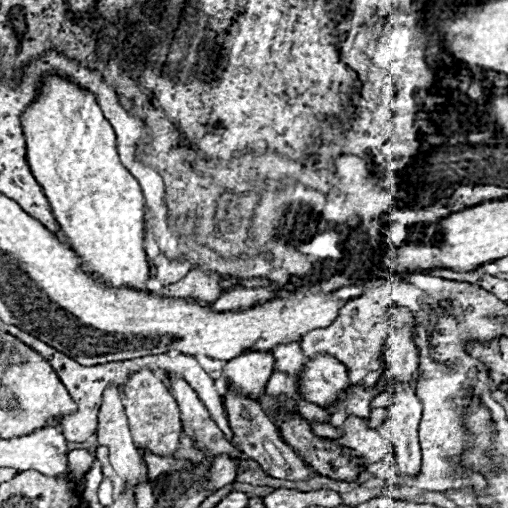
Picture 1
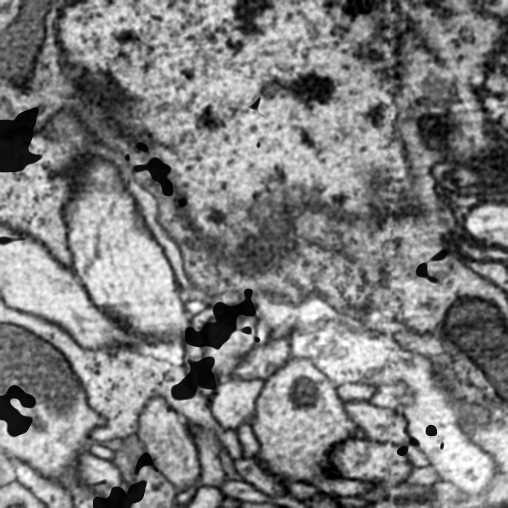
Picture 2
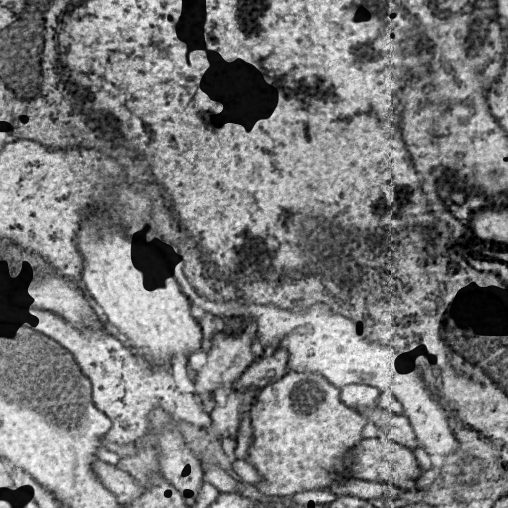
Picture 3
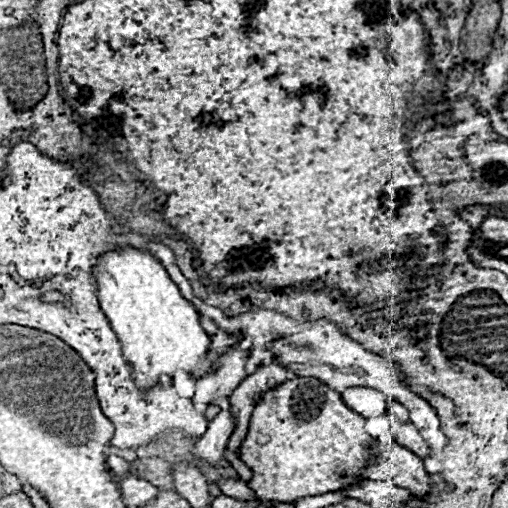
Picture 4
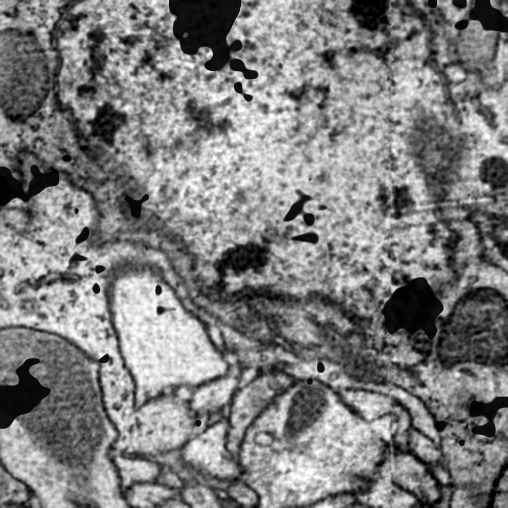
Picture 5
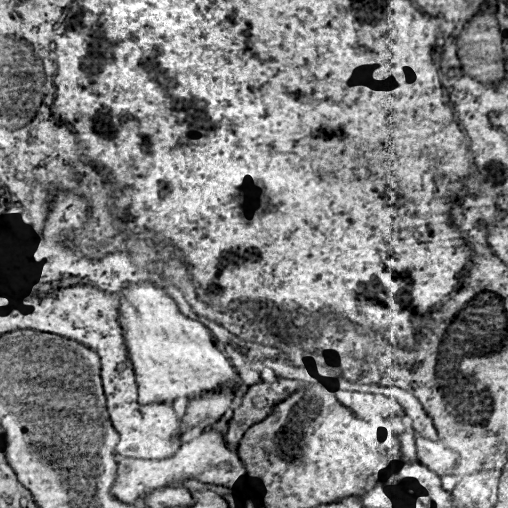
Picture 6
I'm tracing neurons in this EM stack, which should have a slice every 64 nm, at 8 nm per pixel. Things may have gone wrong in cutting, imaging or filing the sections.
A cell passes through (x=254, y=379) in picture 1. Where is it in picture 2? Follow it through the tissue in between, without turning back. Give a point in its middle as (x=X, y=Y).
(x=235, y=400)

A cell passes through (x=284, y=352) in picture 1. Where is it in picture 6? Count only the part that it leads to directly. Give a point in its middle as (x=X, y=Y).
(x=311, y=451)

